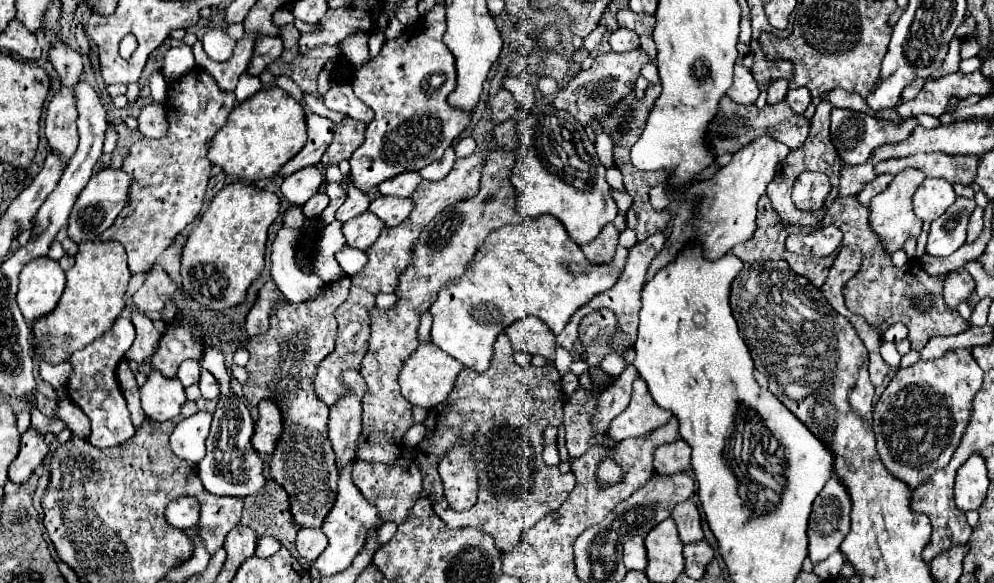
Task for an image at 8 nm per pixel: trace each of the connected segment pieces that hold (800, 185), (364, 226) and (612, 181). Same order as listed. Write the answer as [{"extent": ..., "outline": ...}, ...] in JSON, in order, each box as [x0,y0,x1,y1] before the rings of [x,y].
[{"extent":[792,172,830,210],"outline":[[[804,172],[794,182],[792,200],[800,210],[820,210],[828,192],[830,192],[830,182],[826,174]]]},{"extent":[342,212,384,250],"outline":[[[362,212],[360,216],[342,224],[342,232],[346,236],[346,244],[358,250],[368,250],[376,242],[384,228],[384,222],[372,212]]]},{"extent":[606,168,624,190],"outline":[[[608,168],[608,170],[606,170],[606,182],[608,182],[610,188],[614,188],[614,190],[624,190],[622,174],[620,174],[618,168]]]}]

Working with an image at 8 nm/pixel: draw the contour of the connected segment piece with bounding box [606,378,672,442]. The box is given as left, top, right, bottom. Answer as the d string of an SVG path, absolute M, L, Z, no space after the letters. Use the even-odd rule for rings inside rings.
M636 378L630 406L610 422L606 436L612 438L614 442L622 442L626 438L638 438L648 434L650 430L656 430L658 426L664 426L670 418L672 414L668 414L668 410L660 410L652 402L652 396L648 394L644 380Z

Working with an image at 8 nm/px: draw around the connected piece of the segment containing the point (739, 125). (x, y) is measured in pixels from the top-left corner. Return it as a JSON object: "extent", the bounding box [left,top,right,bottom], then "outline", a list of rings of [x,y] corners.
{"extent":[706,96,810,156],"outline":[[[724,96],[722,102],[720,102],[720,108],[718,108],[718,114],[708,124],[708,130],[706,130],[708,138],[706,138],[706,142],[708,142],[708,146],[712,148],[712,152],[716,156],[720,156],[724,152],[734,154],[740,148],[744,148],[746,144],[750,144],[756,138],[760,138],[760,136],[772,136],[778,142],[782,142],[782,144],[786,144],[788,148],[794,150],[794,148],[800,148],[804,144],[804,140],[808,136],[808,130],[810,130],[810,122],[804,116],[792,112],[786,102],[778,102],[774,106],[766,104],[760,110],[754,104],[742,106],[742,104],[736,104],[736,102],[732,102],[732,100],[728,100]]]}

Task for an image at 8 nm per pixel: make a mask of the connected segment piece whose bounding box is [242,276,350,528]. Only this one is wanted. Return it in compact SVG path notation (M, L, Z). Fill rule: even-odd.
M342 276L326 284L318 298L278 308L270 318L268 332L252 336L246 346L250 362L246 364L248 380L242 384L242 394L256 404L272 400L282 412L282 434L270 458L270 476L286 490L292 522L298 528L322 528L336 498L338 468L328 442L328 406L314 394L314 376L318 364L334 350L334 310L348 298L348 290L350 276Z

